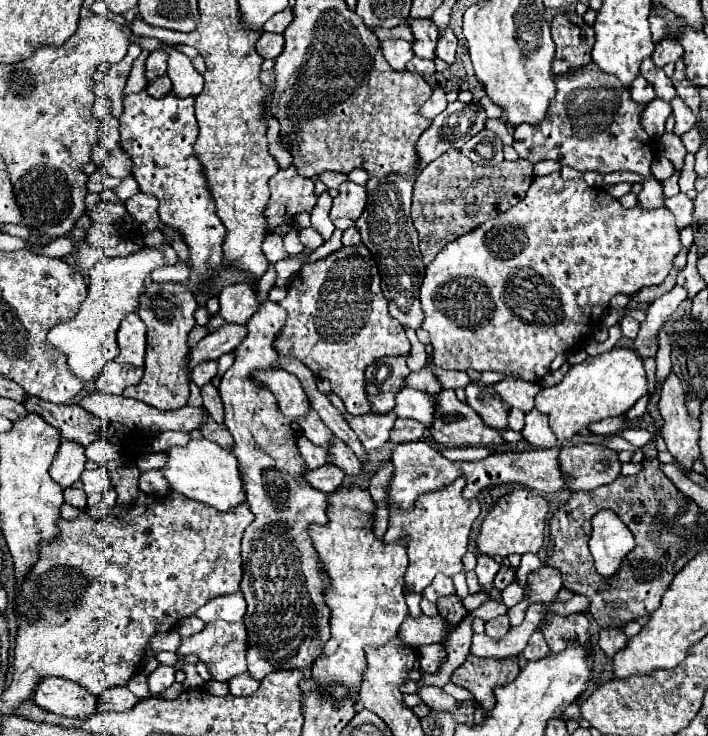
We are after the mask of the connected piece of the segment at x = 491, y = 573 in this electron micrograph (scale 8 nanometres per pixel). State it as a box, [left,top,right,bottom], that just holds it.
[475,553,501,589]

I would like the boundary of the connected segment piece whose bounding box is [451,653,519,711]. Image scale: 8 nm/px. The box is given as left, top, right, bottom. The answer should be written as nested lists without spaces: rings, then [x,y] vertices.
[[[467,655],[465,663],[457,667],[451,675],[451,681],[473,693],[483,711],[495,707],[493,689],[505,683],[511,683],[519,675],[517,657],[475,657]]]

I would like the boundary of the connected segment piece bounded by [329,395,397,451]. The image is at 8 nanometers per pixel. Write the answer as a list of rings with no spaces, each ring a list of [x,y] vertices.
[[[331,395],[329,397],[335,407],[343,413],[343,417],[347,419],[349,427],[357,433],[357,437],[361,439],[363,447],[367,451],[371,449],[377,449],[377,447],[383,447],[383,443],[389,441],[389,431],[397,419],[395,411],[389,411],[389,413],[375,413],[375,411],[369,411],[367,415],[359,415],[359,417],[353,417],[345,411],[345,405],[341,403],[341,399],[337,395]]]

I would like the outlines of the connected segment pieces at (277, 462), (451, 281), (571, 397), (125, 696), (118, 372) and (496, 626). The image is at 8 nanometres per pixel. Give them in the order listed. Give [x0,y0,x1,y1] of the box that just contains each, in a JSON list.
[[219,303,331,679],[419,173,683,383],[535,347,647,441],[99,687,139,711],[96,361,143,395],[485,615,509,637]]

